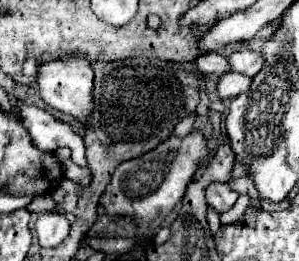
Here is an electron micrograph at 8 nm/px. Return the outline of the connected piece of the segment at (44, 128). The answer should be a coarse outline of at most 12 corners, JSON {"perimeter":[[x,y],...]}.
{"perimeter":[[16,104],[38,148],[68,146],[72,162],[88,168],[84,140],[42,108]]}

